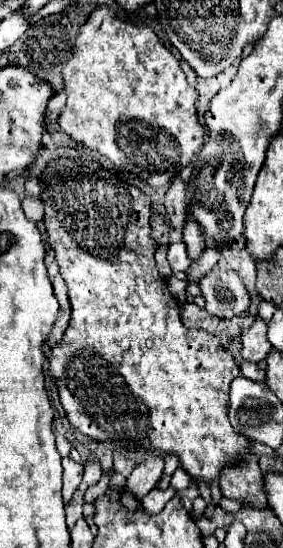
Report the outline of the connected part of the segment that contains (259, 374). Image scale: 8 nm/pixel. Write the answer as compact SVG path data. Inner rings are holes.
M242 361L242 375L252 381L266 381L266 361L262 361L260 365L248 365L246 361Z

